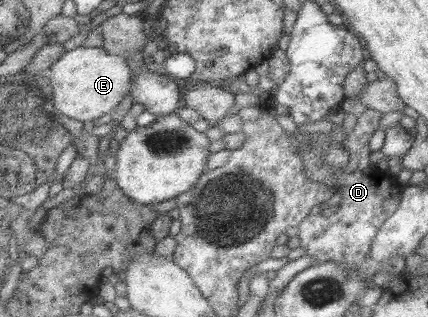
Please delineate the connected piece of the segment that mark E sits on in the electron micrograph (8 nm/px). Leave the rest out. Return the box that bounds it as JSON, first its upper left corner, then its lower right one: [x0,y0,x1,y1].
[49,45,133,121]

